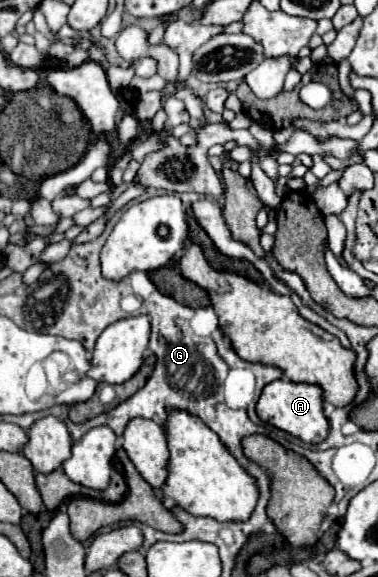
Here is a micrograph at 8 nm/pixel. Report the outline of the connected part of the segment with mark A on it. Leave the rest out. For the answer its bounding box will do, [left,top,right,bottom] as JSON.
[255,378,329,444]

